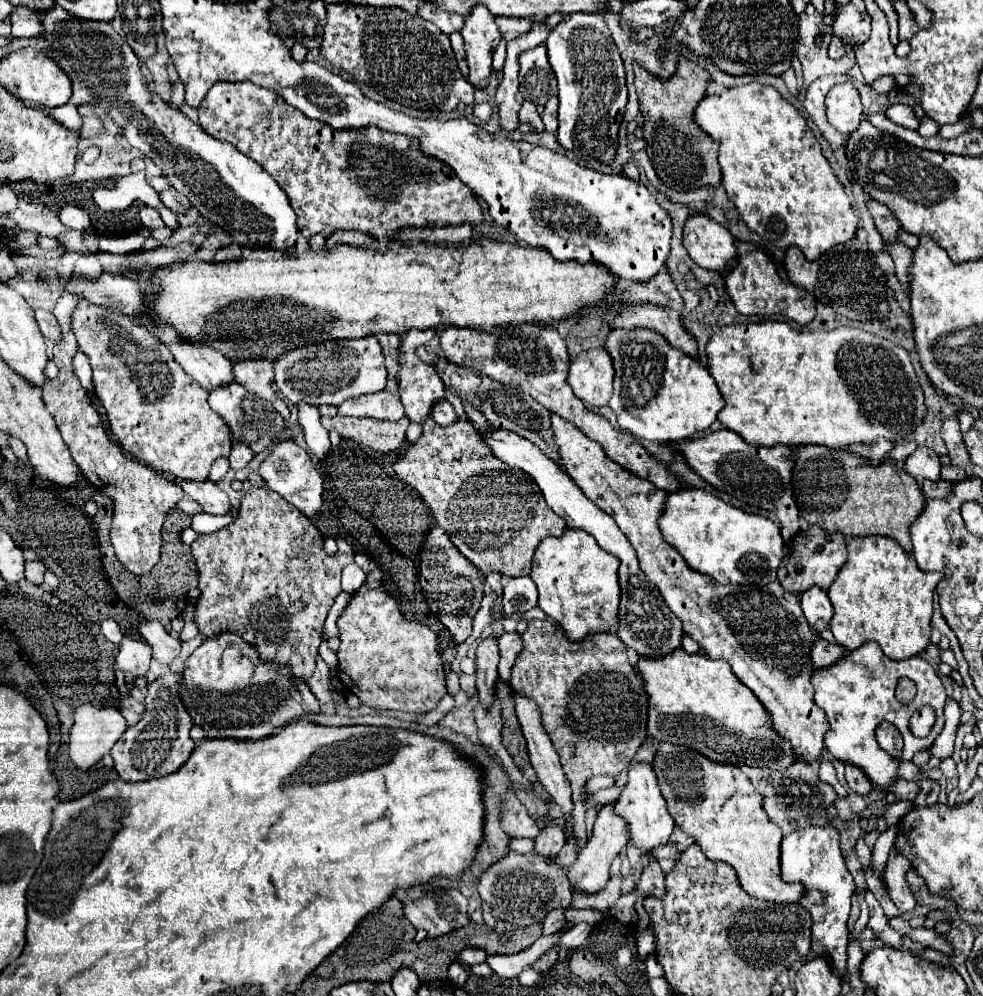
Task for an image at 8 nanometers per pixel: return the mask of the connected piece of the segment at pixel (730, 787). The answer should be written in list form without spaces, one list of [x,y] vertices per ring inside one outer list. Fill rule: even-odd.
[[[660,743],[658,751],[654,755],[652,767],[658,777],[662,795],[668,801],[668,811],[670,811],[672,819],[684,833],[688,833],[702,847],[702,851],[708,859],[730,863],[736,869],[736,873],[740,875],[742,887],[756,899],[796,903],[796,899],[800,897],[800,887],[788,885],[780,879],[782,831],[774,823],[770,823],[770,819],[764,815],[762,795],[752,787],[750,779],[744,773],[740,773],[740,769],[736,765],[716,763],[712,759],[706,759],[704,755],[676,755],[676,753],[670,753],[668,743]]]

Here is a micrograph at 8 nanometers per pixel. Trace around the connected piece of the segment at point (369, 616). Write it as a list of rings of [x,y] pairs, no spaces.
[[[362,585],[338,619],[338,627],[340,679],[364,705],[426,713],[446,695],[444,665],[434,631],[418,621],[404,619],[396,599],[386,589],[368,589],[368,585]]]

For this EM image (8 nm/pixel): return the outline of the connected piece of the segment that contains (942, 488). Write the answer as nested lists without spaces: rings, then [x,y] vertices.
[[[922,481],[920,487],[922,487],[922,493],[926,499],[934,499],[934,497],[946,497],[950,493],[950,485],[948,481]]]

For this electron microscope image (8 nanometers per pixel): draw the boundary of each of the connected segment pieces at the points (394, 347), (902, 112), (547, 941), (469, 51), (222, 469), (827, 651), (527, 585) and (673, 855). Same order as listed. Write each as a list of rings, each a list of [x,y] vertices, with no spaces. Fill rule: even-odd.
[[[380,333],[376,335],[382,349],[384,349],[384,363],[388,367],[388,375],[396,379],[398,371],[400,371],[400,335],[392,335],[392,333]]]
[[[890,105],[886,111],[886,117],[892,121],[892,123],[896,123],[896,125],[902,125],[902,127],[906,127],[906,129],[918,129],[918,121],[916,121],[916,117],[914,117],[914,111],[912,111],[912,107],[908,107],[908,105]]]
[[[556,935],[550,937],[540,937],[538,941],[534,941],[532,947],[514,953],[514,955],[488,955],[488,965],[492,967],[492,971],[504,979],[516,979],[526,967],[532,967],[536,963],[536,959],[540,959],[550,947],[554,947],[556,943]]]
[[[474,5],[464,19],[462,27],[466,61],[468,61],[468,81],[474,87],[488,85],[488,77],[492,71],[492,55],[500,43],[500,31],[496,27],[494,15],[484,5]]]
[[[216,459],[216,463],[214,463],[214,465],[212,465],[212,469],[210,469],[208,479],[210,479],[212,483],[218,483],[218,481],[228,473],[228,469],[230,469],[228,459]]]
[[[818,637],[814,643],[812,643],[812,663],[816,669],[822,669],[822,667],[828,667],[832,665],[834,661],[838,661],[842,655],[844,655],[844,647],[840,645],[832,645],[828,641],[824,641],[822,637]]]
[[[516,577],[504,585],[504,617],[516,617],[526,613],[528,609],[536,607],[538,591],[532,579]]]
[[[670,841],[670,843],[666,843],[664,847],[660,847],[660,851],[656,851],[656,859],[664,859],[664,857],[670,857],[670,859],[678,859],[682,853],[678,851],[678,847],[676,847],[676,843],[674,841]]]

